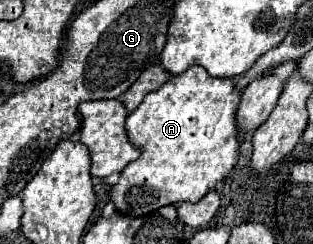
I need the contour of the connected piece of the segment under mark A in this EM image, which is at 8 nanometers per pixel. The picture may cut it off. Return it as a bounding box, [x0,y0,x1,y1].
[109,66,241,218]

